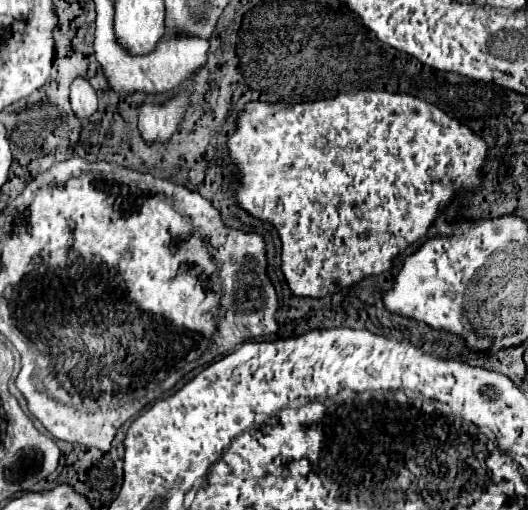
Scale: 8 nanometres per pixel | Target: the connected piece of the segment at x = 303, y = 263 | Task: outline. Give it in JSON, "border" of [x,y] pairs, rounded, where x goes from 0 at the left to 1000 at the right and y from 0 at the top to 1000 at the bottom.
{"border":[[[678,178],[678,182],[648,182],[633,194],[614,194],[598,202],[557,206],[542,214],[542,206],[511,206],[511,202],[470,202],[466,214],[451,229],[451,253],[432,276],[432,292],[458,343],[447,359],[447,394],[473,422],[511,433],[534,469],[534,535],[549,571],[561,582],[614,582],[636,575],[640,567],[663,563],[686,551],[697,539],[720,539],[742,524],[742,504],[761,496],[777,476],[799,465],[811,441],[826,429],[830,414],[837,414],[848,394],[860,386],[867,371],[909,363],[909,324],[920,308],[920,280],[898,265],[886,249],[871,245],[864,233],[848,229],[826,206],[799,198],[765,182],[727,182],[727,178]]]}

